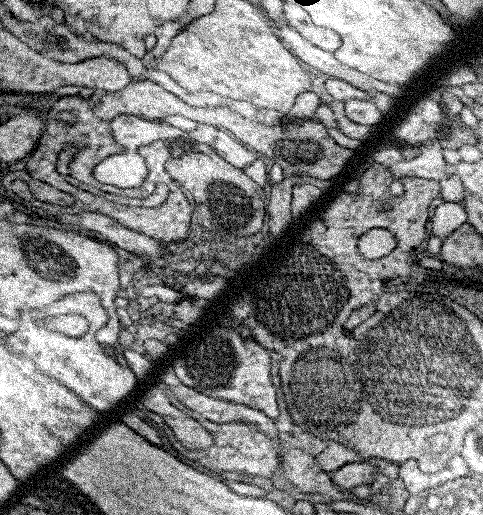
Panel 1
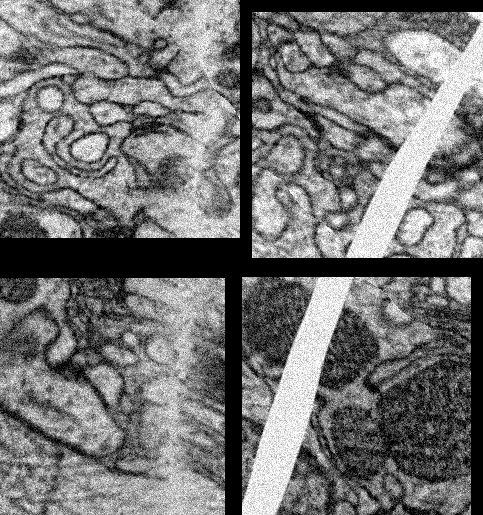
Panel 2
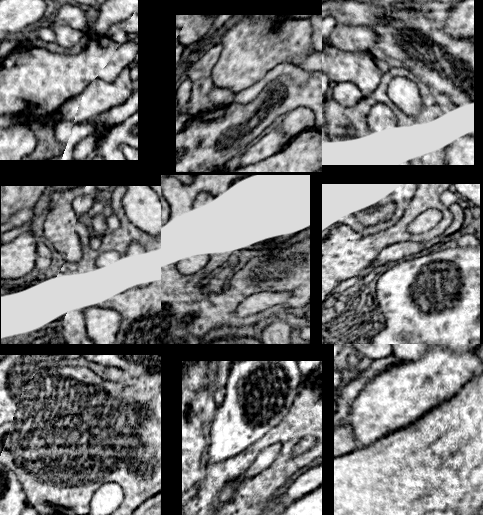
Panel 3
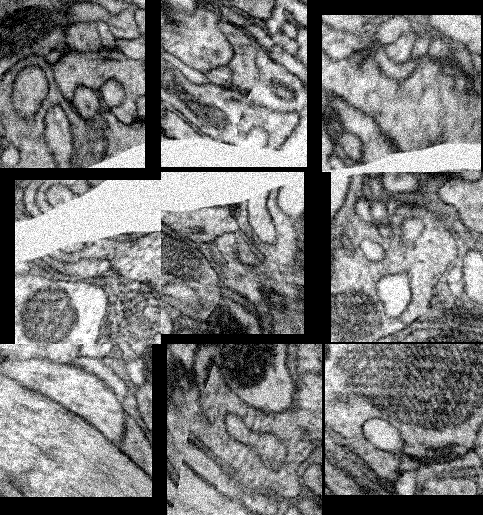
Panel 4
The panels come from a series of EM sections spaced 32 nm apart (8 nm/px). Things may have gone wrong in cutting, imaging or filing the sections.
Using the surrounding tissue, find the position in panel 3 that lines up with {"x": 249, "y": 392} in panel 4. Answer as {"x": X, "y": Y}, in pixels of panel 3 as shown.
{"x": 256, "y": 429}

